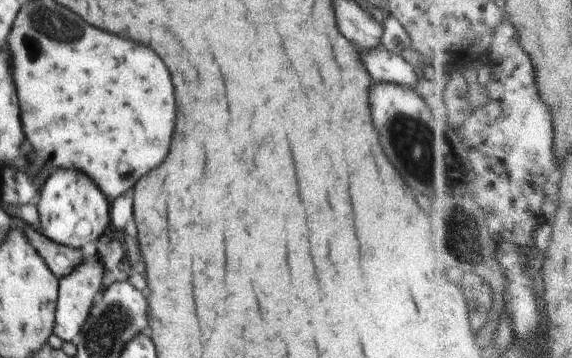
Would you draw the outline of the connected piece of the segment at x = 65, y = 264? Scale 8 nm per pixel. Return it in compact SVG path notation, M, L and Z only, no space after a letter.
M25 222L24 234L58 279L68 276L76 266L80 266L84 262L81 250L56 244L40 230L36 230L31 224Z

